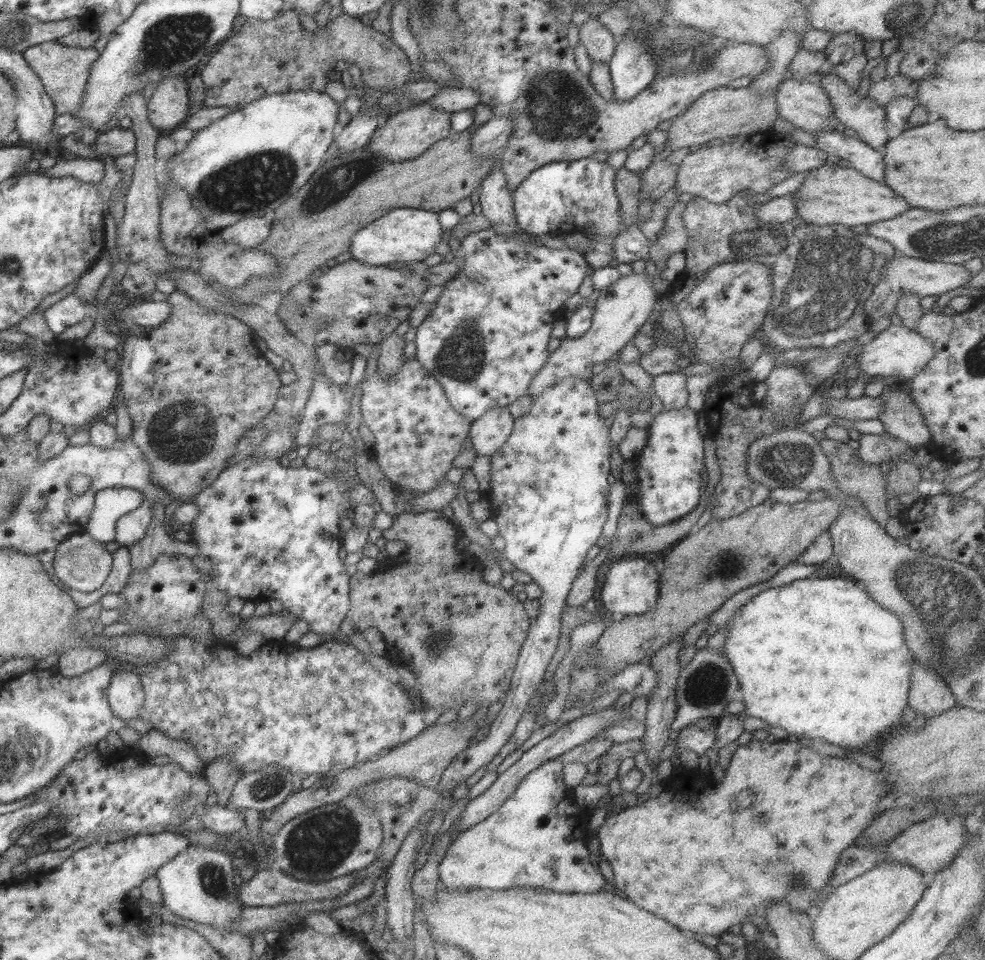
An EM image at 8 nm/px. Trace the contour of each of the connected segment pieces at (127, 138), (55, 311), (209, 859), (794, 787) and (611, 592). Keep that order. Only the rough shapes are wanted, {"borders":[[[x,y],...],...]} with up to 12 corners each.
{"borders":[[[115,127],[96,134],[95,158],[129,156],[136,139]],[[70,293],[45,309],[57,335],[97,316],[95,304]],[[188,845],[159,866],[164,907],[229,931],[244,907],[230,852]],[[751,739],[605,817],[611,883],[719,937],[814,914],[881,770]],[[653,558],[613,560],[600,602],[615,617],[644,614],[659,596]]]}

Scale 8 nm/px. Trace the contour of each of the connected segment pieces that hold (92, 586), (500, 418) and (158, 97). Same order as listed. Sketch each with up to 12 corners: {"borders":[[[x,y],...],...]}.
{"borders":[[[86,535],[65,537],[52,568],[69,590],[103,585],[112,554]],[[493,407],[469,428],[477,455],[491,456],[510,435],[508,407]],[[188,76],[156,84],[146,102],[150,124],[175,130],[188,118]]]}

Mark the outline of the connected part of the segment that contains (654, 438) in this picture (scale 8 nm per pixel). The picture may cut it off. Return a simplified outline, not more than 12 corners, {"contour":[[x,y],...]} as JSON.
{"contour":[[687,405],[647,426],[633,502],[654,526],[699,502],[704,436]]}

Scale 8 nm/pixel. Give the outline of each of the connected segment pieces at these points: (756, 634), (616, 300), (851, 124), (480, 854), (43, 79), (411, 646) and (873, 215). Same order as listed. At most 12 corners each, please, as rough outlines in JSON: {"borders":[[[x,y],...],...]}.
{"borders":[[[863,582],[767,588],[725,624],[745,714],[875,744],[913,656]],[[661,269],[628,271],[601,288],[589,330],[533,374],[537,397],[565,377],[590,379],[646,328]],[[828,66],[822,90],[835,122],[869,147],[889,141],[885,110],[862,101]],[[549,759],[456,834],[449,892],[604,890],[578,808]],[[51,41],[21,54],[56,115],[77,113],[93,47]],[[441,510],[350,576],[340,632],[376,628],[439,715],[505,697],[531,622]],[[821,164],[793,192],[796,217],[854,227],[906,212],[887,185]]]}

